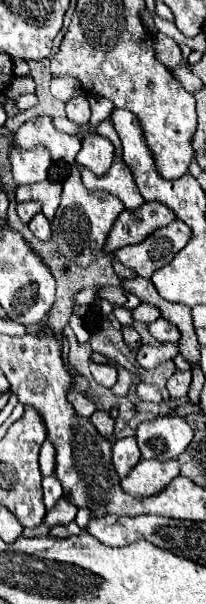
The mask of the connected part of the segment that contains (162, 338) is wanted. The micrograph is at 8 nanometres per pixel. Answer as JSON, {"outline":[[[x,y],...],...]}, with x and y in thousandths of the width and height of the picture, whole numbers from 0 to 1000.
{"outline":[[[791,526],[714,536],[714,543],[723,543],[723,553],[733,553],[762,566],[782,566],[782,570],[811,570],[811,566],[820,566],[820,570],[850,570],[850,566],[869,566],[869,560],[879,560],[869,546],[859,546],[840,536],[820,536],[811,530],[791,530]]]}

